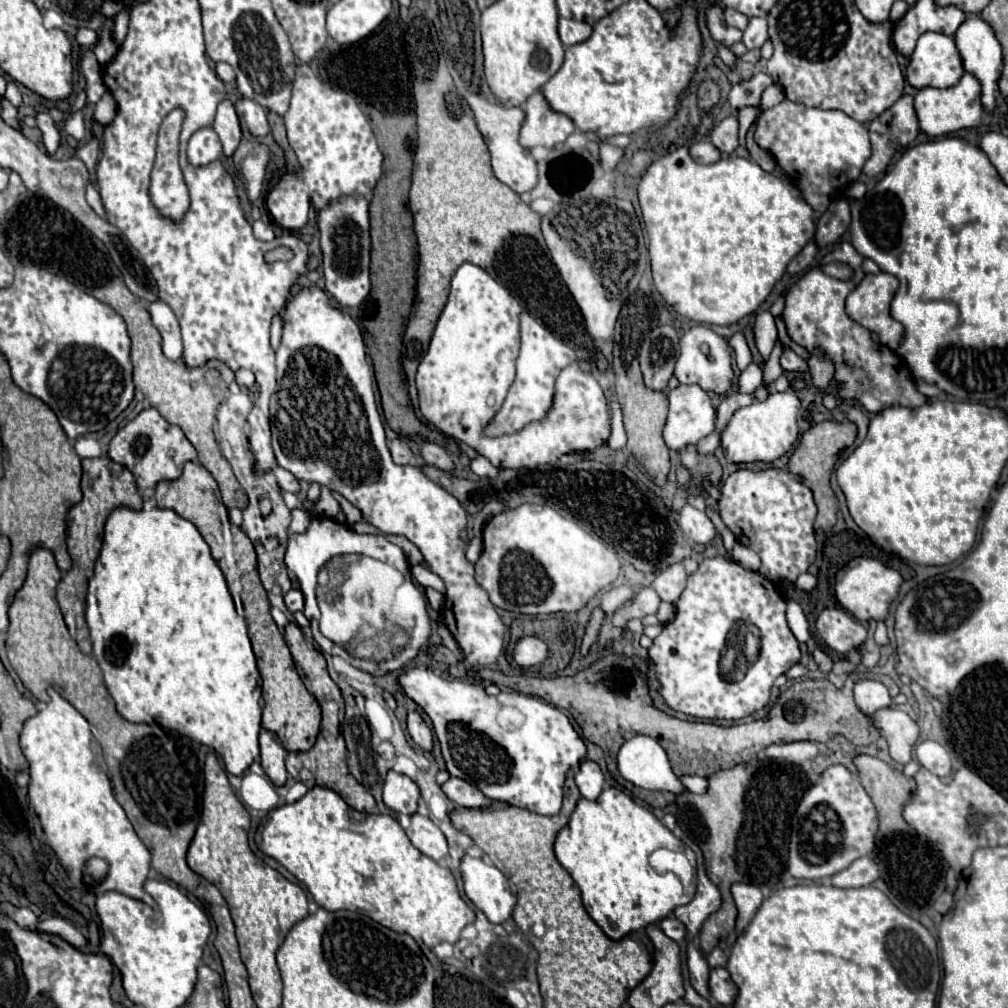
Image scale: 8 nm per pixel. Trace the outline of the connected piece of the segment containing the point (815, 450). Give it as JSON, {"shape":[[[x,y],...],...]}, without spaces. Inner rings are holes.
{"shape":[[[821,422],[811,426],[799,440],[799,446],[789,458],[789,472],[801,478],[801,482],[811,488],[817,504],[817,520],[815,520],[815,532],[827,532],[837,522],[837,498],[829,486],[829,478],[833,472],[833,466],[837,462],[837,456],[841,450],[851,446],[855,442],[857,428],[849,422]]]}

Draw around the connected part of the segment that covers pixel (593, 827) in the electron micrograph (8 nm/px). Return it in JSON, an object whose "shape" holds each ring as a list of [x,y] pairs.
{"shape":[[[616,787],[605,788],[593,802],[581,798],[573,820],[569,820],[555,840],[555,856],[579,886],[585,910],[593,912],[591,918],[613,940],[621,940],[631,930],[663,920],[677,906],[691,900],[675,874],[659,876],[649,866],[647,858],[657,848],[683,848],[683,852],[691,852],[649,808]]]}

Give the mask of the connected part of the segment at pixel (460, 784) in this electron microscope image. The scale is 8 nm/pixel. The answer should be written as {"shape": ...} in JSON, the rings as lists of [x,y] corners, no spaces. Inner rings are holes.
{"shape":[[[449,778],[441,788],[451,802],[463,808],[485,808],[491,804],[491,798],[461,778]]]}

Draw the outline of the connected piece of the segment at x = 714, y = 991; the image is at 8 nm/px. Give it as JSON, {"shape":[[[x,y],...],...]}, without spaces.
{"shape":[[[715,968],[711,970],[709,974],[709,990],[711,990],[711,996],[719,1002],[719,1004],[733,1004],[735,1002],[735,996],[737,996],[737,986],[733,986],[731,982],[731,976],[725,968]]]}

